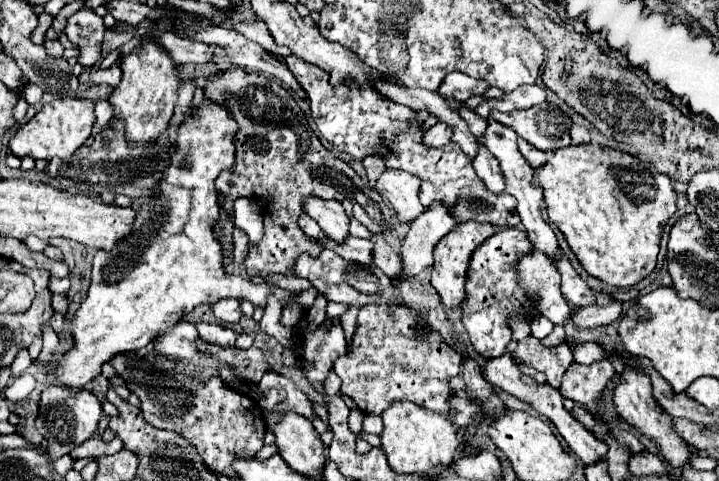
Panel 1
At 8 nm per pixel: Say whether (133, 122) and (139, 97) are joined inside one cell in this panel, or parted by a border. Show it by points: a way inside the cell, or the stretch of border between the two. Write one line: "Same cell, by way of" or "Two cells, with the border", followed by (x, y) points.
Same cell, by way of (140, 110)

